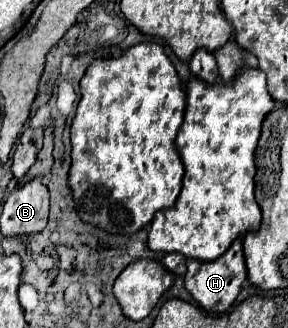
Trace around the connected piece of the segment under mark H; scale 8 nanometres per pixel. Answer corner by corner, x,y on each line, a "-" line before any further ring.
238,236
232,246
214,262
194,262
188,260
188,272
184,276
186,290
194,296
194,300
206,308
208,312
226,312
232,308
236,296
240,294
240,286
246,280
246,264
242,254
242,238

